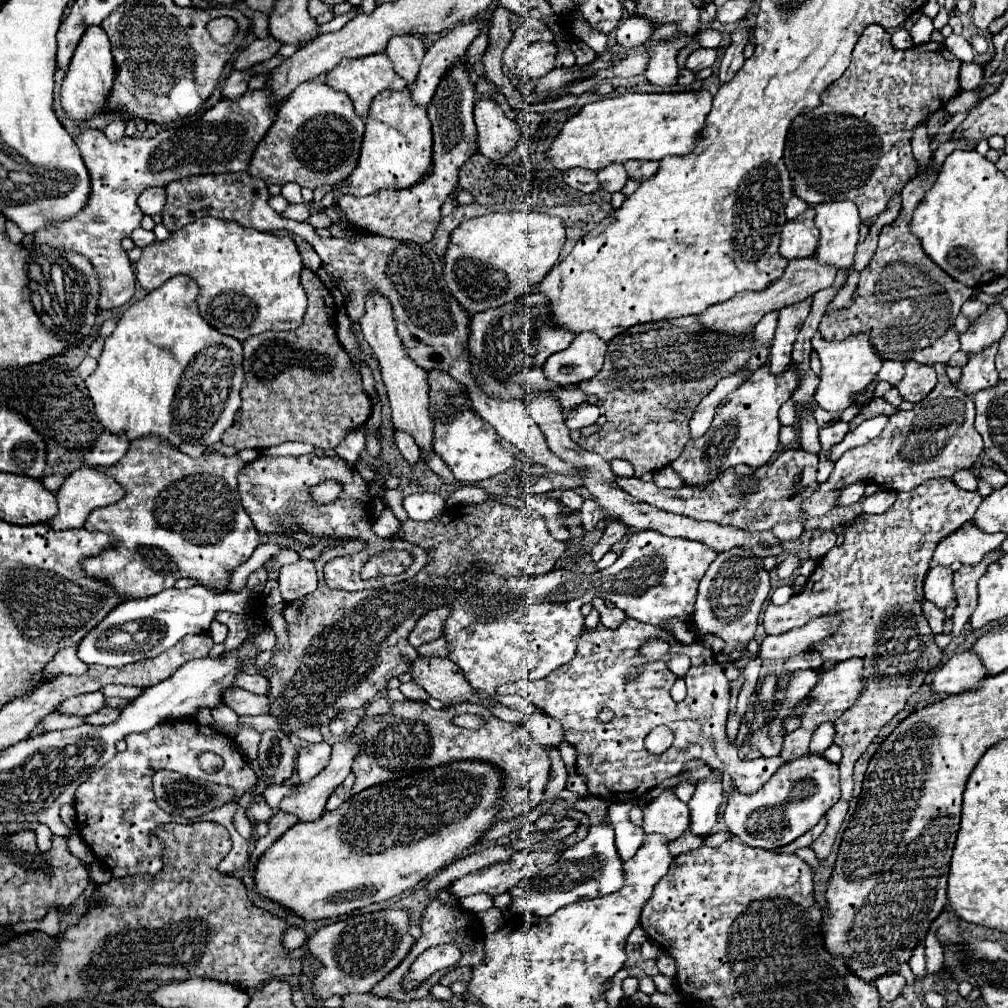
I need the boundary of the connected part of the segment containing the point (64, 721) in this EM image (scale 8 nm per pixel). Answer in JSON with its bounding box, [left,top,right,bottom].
[38,711,84,731]

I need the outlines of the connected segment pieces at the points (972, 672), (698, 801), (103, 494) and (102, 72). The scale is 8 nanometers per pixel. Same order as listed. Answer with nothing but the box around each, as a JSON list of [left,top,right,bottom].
[[932,652,986,694],[690,774,722,836],[50,468,126,530],[62,26,116,120]]

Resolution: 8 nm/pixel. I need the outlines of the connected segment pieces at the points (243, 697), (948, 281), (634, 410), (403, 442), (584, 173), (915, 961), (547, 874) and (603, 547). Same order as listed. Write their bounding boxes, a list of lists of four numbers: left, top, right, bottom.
[[226,688,268,716],[820,170,972,364],[578,316,770,478],[394,432,420,466],[564,168,600,194],[908,944,926,980],[508,796,624,916],[590,522,628,562]]

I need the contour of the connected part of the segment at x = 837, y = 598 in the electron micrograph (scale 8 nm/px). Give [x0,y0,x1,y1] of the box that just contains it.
[764,478,982,800]

